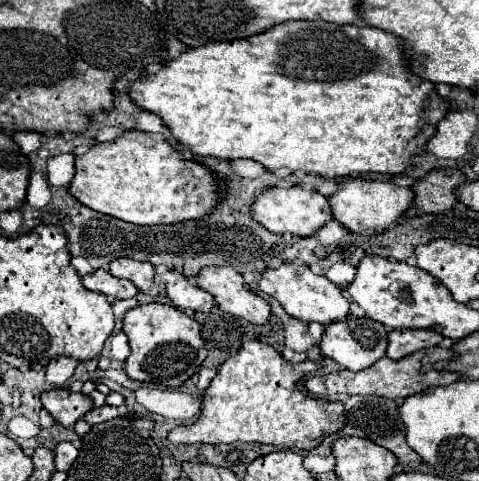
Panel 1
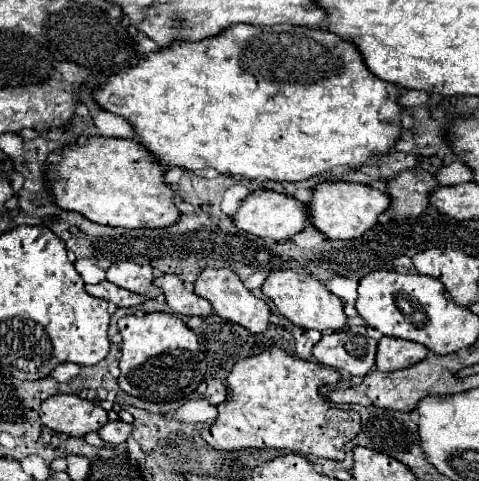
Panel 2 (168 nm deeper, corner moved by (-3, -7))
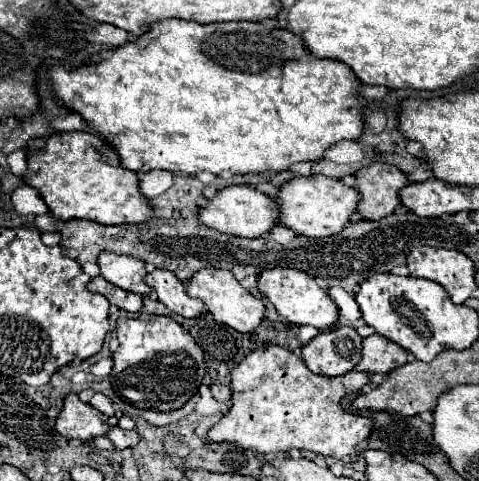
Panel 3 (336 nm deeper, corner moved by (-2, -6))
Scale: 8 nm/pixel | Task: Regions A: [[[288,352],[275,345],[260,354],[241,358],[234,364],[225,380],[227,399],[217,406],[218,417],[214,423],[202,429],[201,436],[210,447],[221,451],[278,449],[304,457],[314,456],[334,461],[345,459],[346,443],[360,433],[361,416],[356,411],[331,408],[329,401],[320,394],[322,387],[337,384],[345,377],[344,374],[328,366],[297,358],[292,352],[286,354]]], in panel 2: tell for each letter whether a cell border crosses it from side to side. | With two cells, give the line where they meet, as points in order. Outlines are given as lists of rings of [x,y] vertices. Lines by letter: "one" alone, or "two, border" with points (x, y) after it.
A: one

